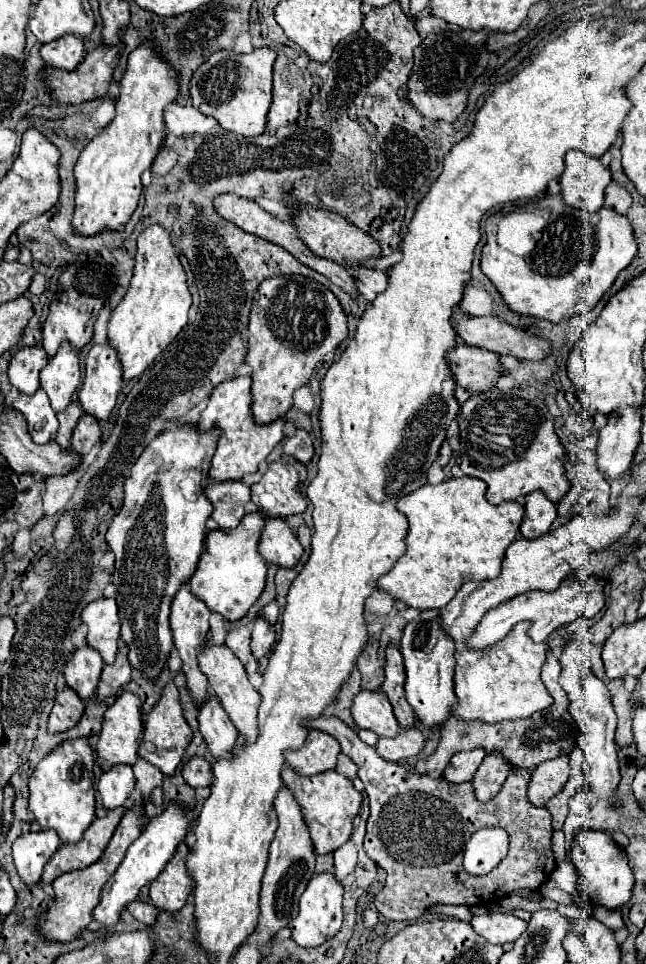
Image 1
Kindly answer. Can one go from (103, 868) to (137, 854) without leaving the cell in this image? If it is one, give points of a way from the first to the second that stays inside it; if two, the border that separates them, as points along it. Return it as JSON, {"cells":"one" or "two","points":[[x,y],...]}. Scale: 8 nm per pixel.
{"cells":"two","points":[[93,921],[92,913],[101,901],[101,892],[105,884],[111,876],[115,875],[129,846],[141,836],[147,820]]}

